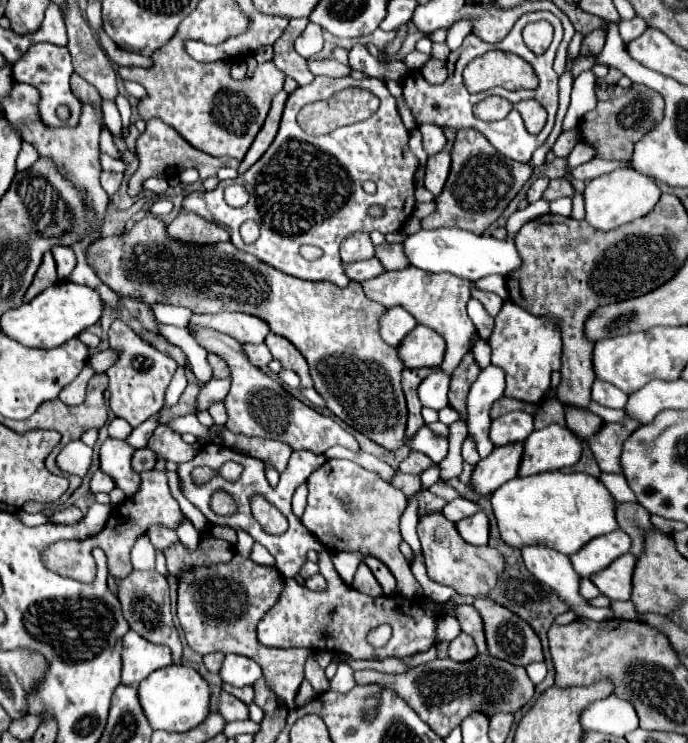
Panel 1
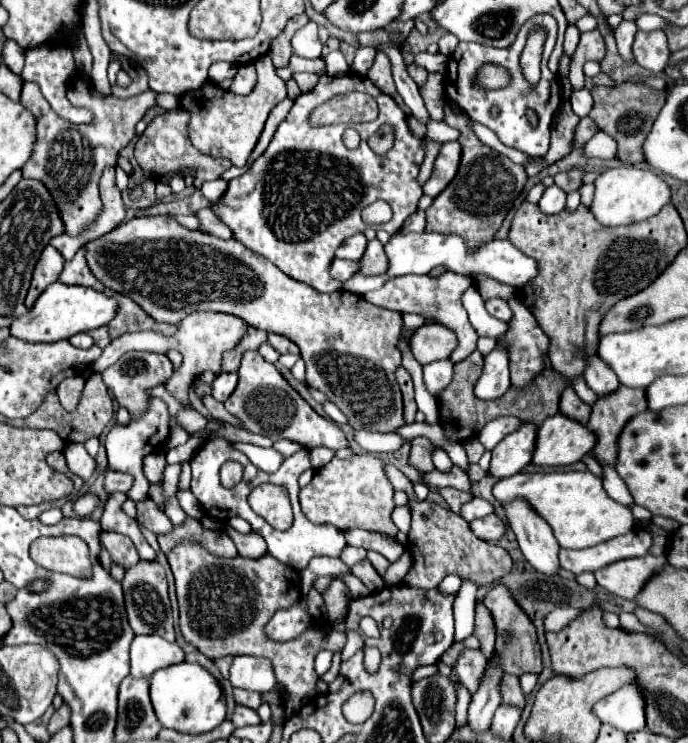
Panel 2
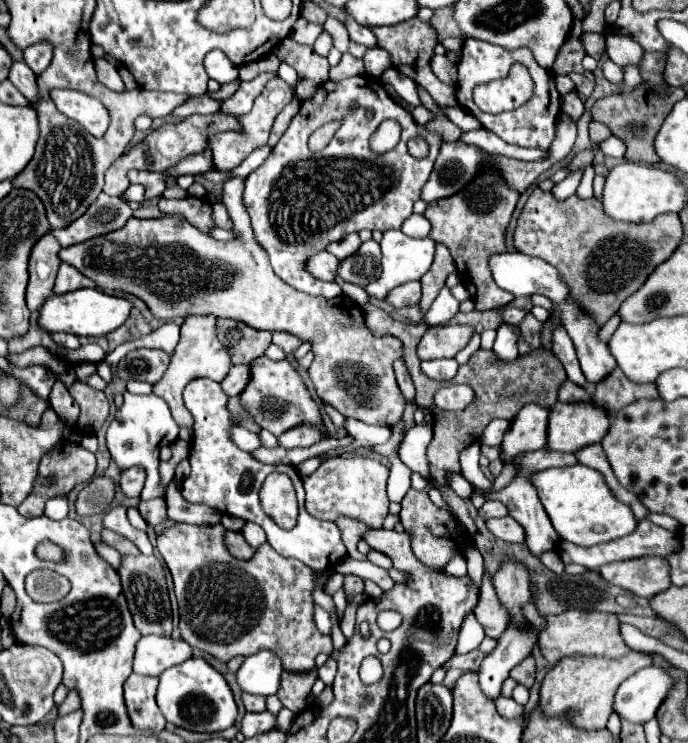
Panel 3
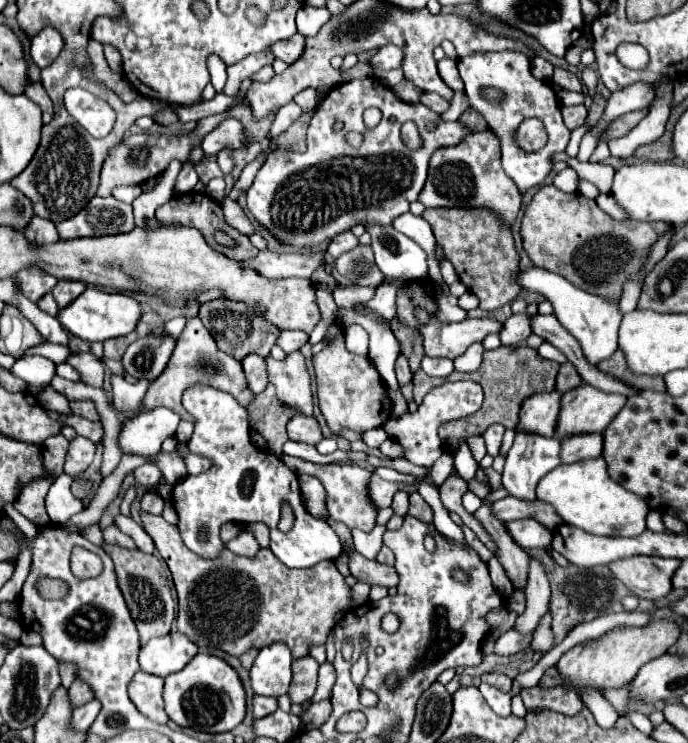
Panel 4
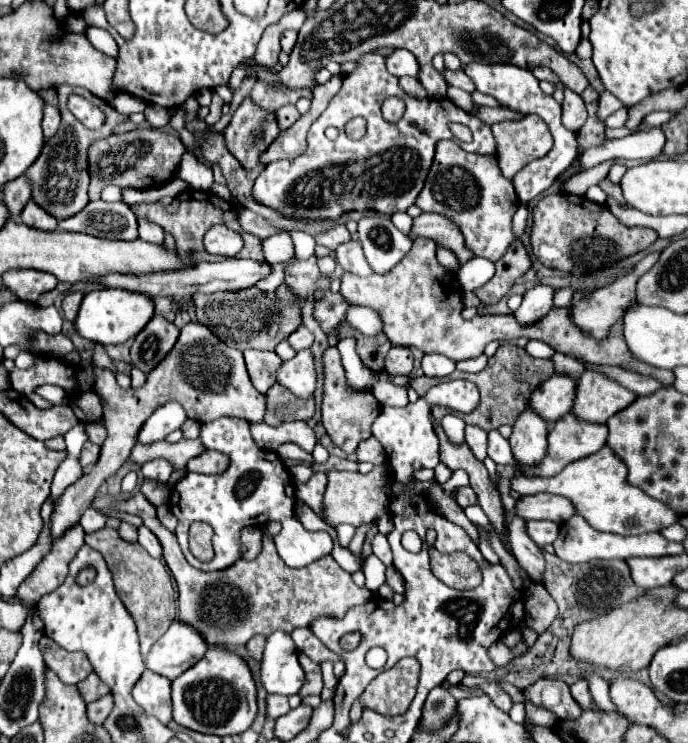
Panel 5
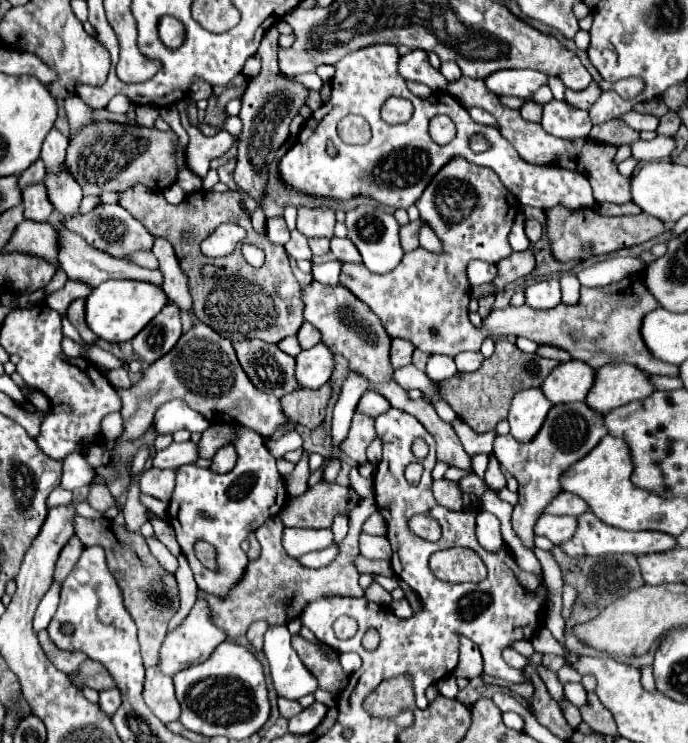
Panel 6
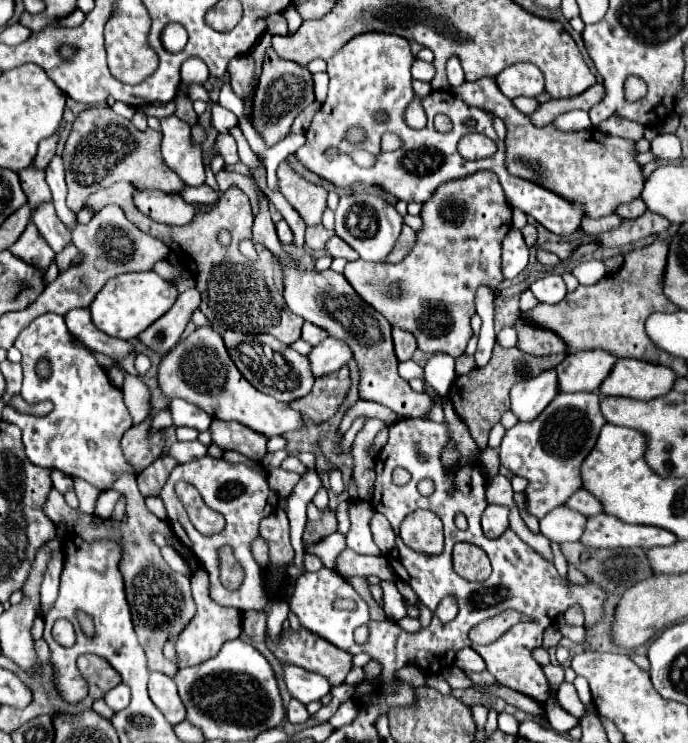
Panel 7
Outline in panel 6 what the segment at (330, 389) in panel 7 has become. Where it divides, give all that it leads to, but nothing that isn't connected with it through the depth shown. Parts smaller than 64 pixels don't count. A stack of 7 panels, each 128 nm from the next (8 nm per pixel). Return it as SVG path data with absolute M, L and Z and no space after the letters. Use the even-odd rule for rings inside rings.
M324 384L318 390L298 388L280 398L282 412L288 420L304 424L308 428L316 428L326 414L326 404L330 398L330 384Z

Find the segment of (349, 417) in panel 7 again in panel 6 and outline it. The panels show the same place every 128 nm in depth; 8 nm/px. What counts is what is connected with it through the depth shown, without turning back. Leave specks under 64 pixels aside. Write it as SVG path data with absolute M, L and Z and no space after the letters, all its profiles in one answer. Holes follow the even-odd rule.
M366 392L358 402L358 410L360 412L370 412L370 416L386 412L388 408L390 408L390 402L378 392Z

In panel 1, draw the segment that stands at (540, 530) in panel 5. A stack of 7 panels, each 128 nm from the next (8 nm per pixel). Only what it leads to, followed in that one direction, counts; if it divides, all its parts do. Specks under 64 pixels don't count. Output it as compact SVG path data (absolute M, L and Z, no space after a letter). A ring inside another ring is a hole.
M476 512L460 522L456 522L456 530L468 544L484 546L488 542L488 516L484 512Z

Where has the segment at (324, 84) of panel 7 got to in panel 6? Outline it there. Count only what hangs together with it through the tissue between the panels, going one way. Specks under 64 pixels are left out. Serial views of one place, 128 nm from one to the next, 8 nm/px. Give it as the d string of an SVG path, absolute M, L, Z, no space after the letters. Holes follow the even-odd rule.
M316 72L300 74L293 77L288 77L292 81L302 83L305 87L314 89L319 92L323 86L322 79L317 75Z

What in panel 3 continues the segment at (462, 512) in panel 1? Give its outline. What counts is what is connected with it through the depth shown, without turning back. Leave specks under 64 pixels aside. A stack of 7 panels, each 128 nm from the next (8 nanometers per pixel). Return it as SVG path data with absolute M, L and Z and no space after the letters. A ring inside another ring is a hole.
M486 502L480 510L478 510L478 516L488 520L488 518L500 518L500 516L506 516L506 508L500 504L500 502Z

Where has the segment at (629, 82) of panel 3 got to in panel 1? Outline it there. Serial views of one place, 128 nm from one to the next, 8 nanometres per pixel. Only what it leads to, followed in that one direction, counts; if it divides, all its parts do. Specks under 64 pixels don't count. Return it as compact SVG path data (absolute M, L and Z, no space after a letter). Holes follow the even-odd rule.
M634 16L634 18L630 18L630 20L620 20L620 36L622 36L622 40L624 40L626 44L628 44L630 40L638 38L640 34L644 34L646 28L648 28L648 26L646 26L644 18L640 18L640 16Z

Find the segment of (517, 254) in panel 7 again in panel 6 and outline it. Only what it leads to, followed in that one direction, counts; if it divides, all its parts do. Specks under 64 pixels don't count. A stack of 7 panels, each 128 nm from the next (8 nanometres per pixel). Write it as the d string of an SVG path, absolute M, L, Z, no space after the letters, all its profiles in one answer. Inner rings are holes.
M518 214L508 236L512 250L526 250L530 246L530 240L528 240L528 236L524 232L524 224L526 224L524 214ZM473 260L468 264L468 282L472 288L492 282L496 276L496 265L480 260Z

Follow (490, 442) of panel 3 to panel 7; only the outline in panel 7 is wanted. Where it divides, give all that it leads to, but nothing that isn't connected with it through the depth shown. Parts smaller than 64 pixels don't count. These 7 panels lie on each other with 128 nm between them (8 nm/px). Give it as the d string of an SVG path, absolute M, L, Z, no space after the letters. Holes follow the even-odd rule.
M596 392L558 394L552 404L532 424L516 424L506 430L500 444L500 464L512 474L528 480L524 490L526 512L542 518L552 508L562 506L580 486L580 464L594 448L602 426L606 424L600 412L600 396Z

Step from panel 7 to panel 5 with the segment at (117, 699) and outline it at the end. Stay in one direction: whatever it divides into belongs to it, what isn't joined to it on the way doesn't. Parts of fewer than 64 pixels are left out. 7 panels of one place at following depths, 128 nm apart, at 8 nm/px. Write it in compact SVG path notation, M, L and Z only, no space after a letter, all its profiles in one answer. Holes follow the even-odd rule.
M110 694L88 704L88 720L92 720L92 724L102 724L104 718L108 716L108 712L112 710L112 704L114 704L114 700Z

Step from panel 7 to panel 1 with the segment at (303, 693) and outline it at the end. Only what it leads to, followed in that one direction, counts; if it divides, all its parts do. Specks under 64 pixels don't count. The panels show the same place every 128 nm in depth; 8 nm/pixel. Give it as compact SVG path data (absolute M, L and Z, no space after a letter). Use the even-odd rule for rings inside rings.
M228 654L220 668L220 678L232 686L248 686L254 684L262 676L260 666L246 656Z

